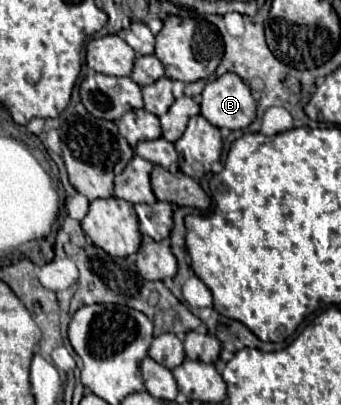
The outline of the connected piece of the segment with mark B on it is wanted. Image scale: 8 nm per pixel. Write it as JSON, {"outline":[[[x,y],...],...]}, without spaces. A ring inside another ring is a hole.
{"outline":[[[227,72],[203,88],[201,114],[217,128],[241,130],[255,120],[257,100],[247,82]]]}

